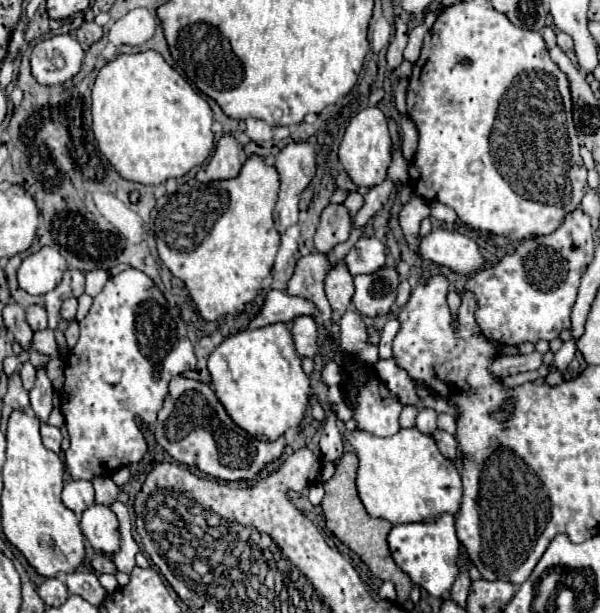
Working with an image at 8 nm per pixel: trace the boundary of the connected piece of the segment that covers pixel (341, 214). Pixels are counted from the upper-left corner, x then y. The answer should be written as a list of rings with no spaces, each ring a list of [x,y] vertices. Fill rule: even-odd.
[[[327,205],[315,233],[315,249],[327,255],[335,245],[345,243],[351,233],[349,213],[343,205]]]

